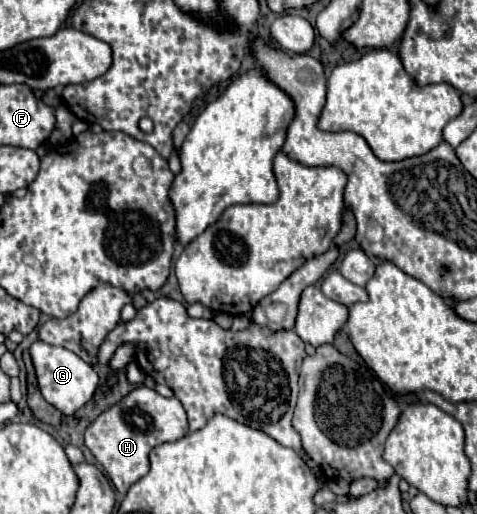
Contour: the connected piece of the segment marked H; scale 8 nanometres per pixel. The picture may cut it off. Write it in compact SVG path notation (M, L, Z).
M139 385L87 427L85 445L95 455L105 475L109 475L115 489L125 495L127 489L149 471L151 449L161 443L183 439L187 433L187 415L181 401L177 397L161 397L157 391Z

